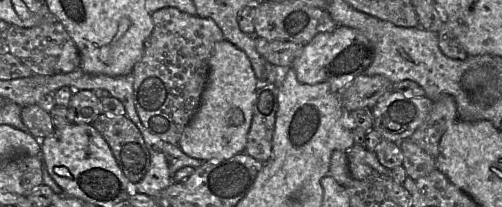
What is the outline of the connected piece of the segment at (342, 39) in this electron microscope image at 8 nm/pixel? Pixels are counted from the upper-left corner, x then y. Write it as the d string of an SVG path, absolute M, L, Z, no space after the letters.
M338 26L333 31L317 34L305 44L291 66L300 83L314 85L327 83L332 91L340 93L372 63L374 50L371 42L358 30Z

